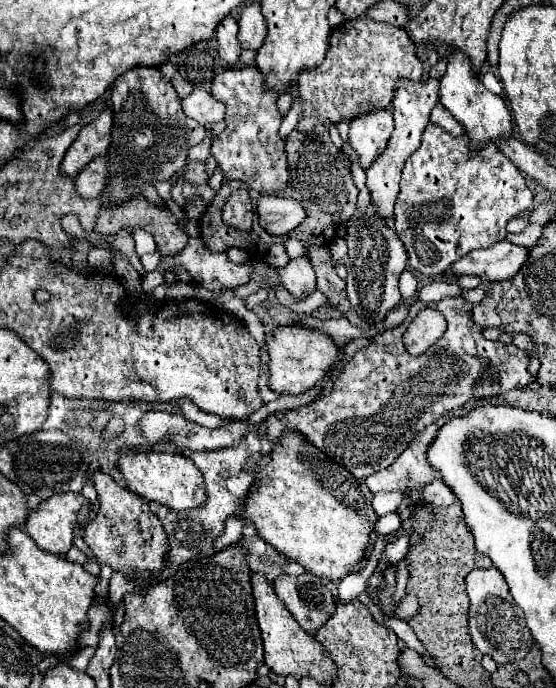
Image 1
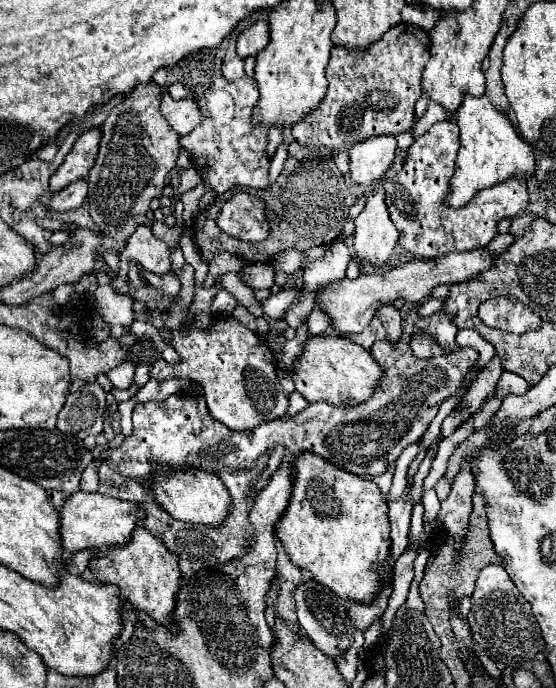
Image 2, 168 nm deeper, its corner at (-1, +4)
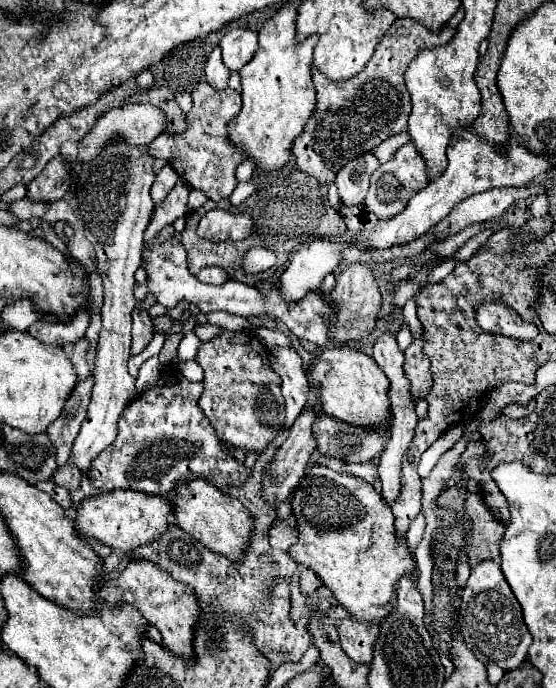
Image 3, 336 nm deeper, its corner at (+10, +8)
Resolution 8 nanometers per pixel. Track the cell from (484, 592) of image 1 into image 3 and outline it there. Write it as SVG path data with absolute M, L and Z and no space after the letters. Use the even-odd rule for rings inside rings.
M483 560L475 568L471 568L471 576L461 594L459 608L459 628L469 646L469 650L481 660L501 666L503 670L513 670L521 666L527 658L527 650L531 646L531 632L523 622L521 606L511 592L501 566L493 560Z

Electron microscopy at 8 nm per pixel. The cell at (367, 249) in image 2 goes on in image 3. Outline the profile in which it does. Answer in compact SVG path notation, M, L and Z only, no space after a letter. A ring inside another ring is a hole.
M353 262L349 268L343 268L337 276L337 284L333 288L333 298L337 304L341 304L341 312L337 312L335 320L335 332L333 340L335 344L345 344L345 342L359 342L365 338L377 320L377 314L381 310L381 292L375 280L375 272L369 262Z

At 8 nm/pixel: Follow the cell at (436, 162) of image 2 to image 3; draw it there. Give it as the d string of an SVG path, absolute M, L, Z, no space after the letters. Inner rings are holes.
M413 142L403 144L393 160L381 164L373 176L371 176L371 186L365 198L365 206L371 208L371 212L381 218L381 220L389 220L391 216L397 216L403 212L405 204L409 202L411 196L415 196L419 190L423 190L429 184L429 174L427 174L427 164L423 160L423 156L419 154L417 146Z

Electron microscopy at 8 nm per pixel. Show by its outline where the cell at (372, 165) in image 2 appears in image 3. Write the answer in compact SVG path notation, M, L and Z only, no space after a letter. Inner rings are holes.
M365 152L353 158L337 172L335 184L345 204L353 206L365 200L365 192L369 188L369 176L377 166L379 166L379 160L373 156L373 152Z

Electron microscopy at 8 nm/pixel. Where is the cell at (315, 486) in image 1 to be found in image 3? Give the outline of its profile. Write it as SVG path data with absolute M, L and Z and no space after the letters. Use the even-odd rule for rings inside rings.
M309 466L299 486L291 496L293 516L297 520L297 542L289 548L289 556L297 562L313 570L323 584L333 592L335 600L349 610L349 614L357 620L379 622L393 608L393 596L397 590L397 580L403 574L415 570L413 556L405 542L397 542L393 514L391 508L385 508L381 494L369 482L355 478L345 472L335 472L327 466Z

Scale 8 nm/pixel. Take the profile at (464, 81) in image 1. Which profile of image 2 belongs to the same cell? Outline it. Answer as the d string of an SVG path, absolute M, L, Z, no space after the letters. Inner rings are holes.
M464 96L456 112L456 124L460 128L460 150L456 156L456 172L450 180L450 194L444 198L444 204L462 208L466 200L472 200L476 192L484 188L500 184L512 176L520 180L530 180L534 176L536 158L532 146L518 136L510 120L502 116L486 96Z

